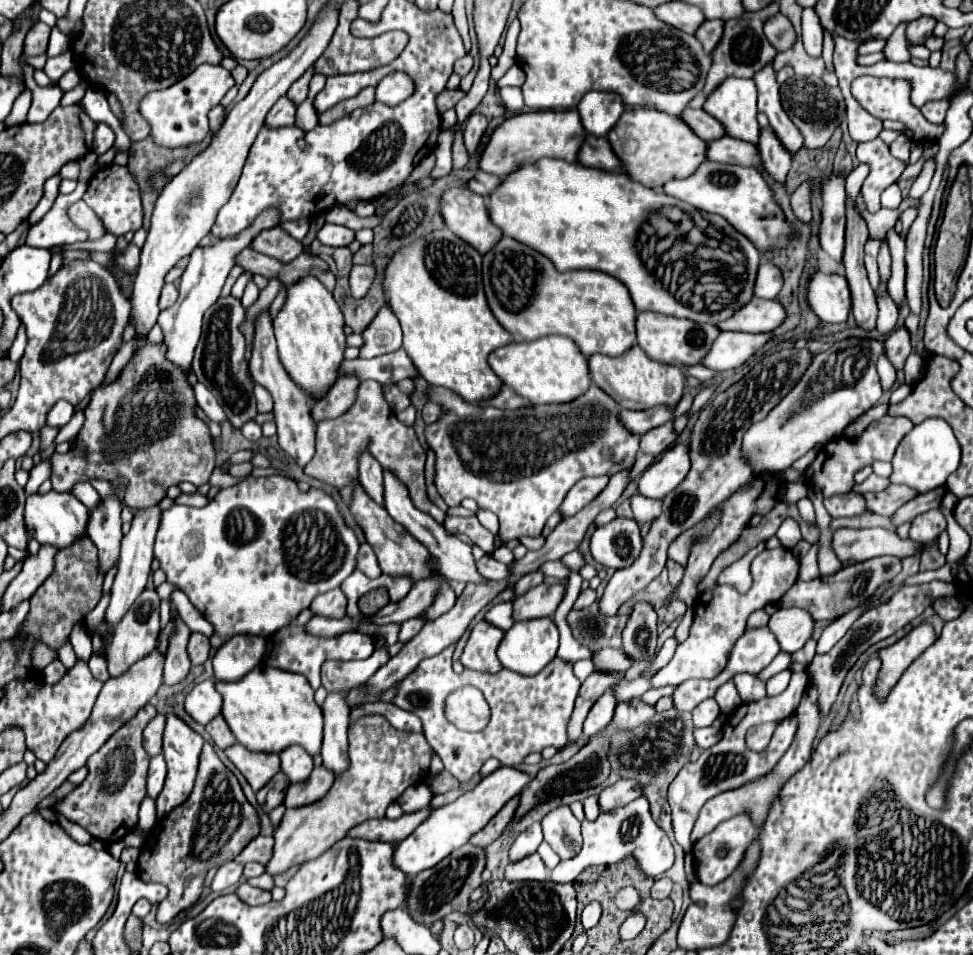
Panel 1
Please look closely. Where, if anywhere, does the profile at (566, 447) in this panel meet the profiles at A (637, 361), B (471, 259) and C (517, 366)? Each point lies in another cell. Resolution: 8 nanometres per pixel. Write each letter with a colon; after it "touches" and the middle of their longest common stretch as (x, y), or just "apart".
A: touches (607, 394)
B: touches (455, 394)
C: touches (563, 402)

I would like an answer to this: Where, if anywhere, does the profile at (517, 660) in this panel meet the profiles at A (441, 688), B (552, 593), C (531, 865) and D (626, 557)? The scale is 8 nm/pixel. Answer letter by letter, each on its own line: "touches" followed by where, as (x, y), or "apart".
A: touches (531, 675)
B: touches (533, 618)
C: apart
D: apart

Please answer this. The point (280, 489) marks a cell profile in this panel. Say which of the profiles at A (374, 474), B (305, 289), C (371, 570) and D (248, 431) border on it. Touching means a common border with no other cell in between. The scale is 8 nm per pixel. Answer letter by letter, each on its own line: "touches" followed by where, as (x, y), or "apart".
A: apart
B: apart
C: touches (355, 556)
D: apart

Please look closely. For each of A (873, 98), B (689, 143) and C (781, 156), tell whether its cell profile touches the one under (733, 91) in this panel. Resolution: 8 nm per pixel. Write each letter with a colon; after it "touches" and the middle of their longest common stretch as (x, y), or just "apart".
A: apart
B: apart
C: touches (758, 136)

